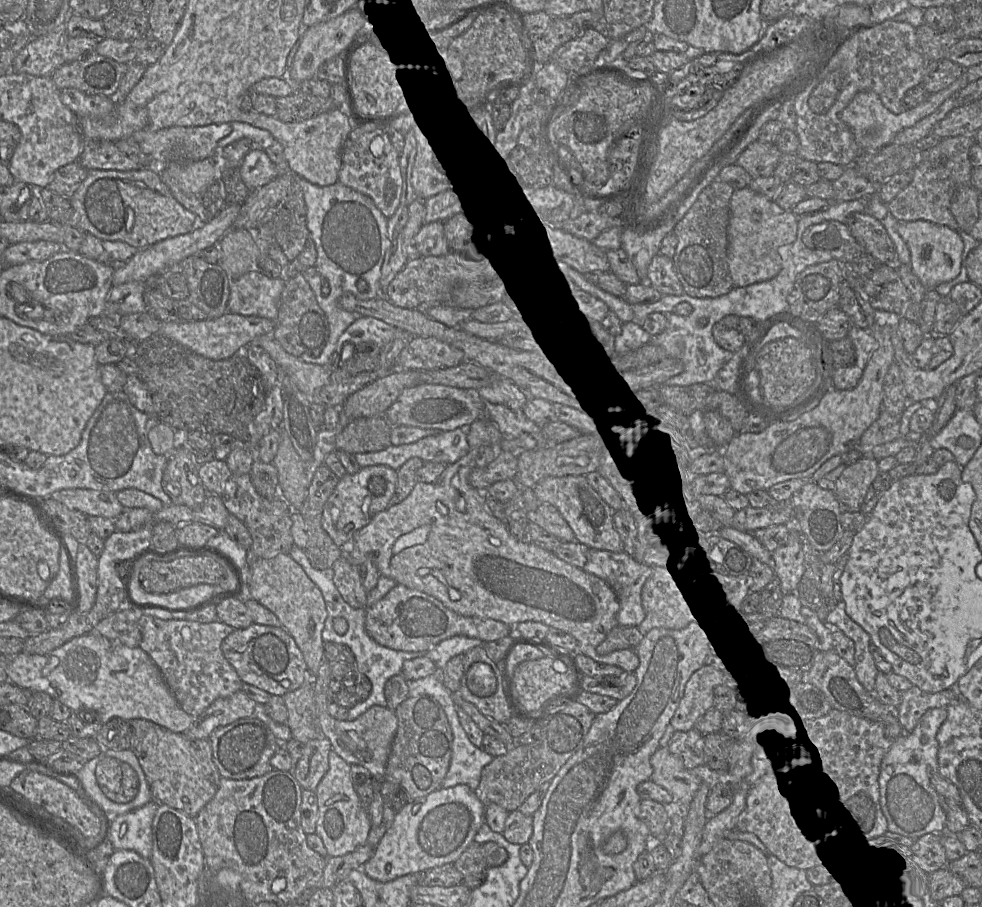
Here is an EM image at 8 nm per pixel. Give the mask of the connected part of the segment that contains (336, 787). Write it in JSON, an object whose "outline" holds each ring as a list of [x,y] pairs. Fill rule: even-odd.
{"outline":[[[333,749],[329,754],[329,768],[316,788],[319,816],[316,834],[322,839],[329,857],[344,856],[367,843],[372,828],[368,810],[361,804],[352,778],[351,765]]]}

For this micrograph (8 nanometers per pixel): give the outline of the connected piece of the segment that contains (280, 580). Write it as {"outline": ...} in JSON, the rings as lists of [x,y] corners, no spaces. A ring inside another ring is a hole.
{"outline":[[[281,553],[269,559],[254,561],[248,592],[244,596],[257,601],[274,613],[301,650],[309,670],[310,679],[315,678],[325,659],[325,643],[322,631],[327,609],[322,592],[308,577],[303,568],[290,556]]]}

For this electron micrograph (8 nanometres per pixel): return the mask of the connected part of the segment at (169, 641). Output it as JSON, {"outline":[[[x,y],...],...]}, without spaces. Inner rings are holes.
{"outline":[[[143,614],[139,619],[142,633],[140,647],[160,669],[167,686],[181,708],[199,716],[216,699],[242,691],[243,682],[222,652],[223,641],[235,629],[223,622],[200,623],[162,620]]]}

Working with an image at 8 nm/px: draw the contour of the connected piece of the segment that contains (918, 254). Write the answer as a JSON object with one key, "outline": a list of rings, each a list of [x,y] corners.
{"outline":[[[926,220],[899,221],[897,230],[910,251],[913,273],[927,289],[935,289],[959,274],[964,243],[958,231]]]}

